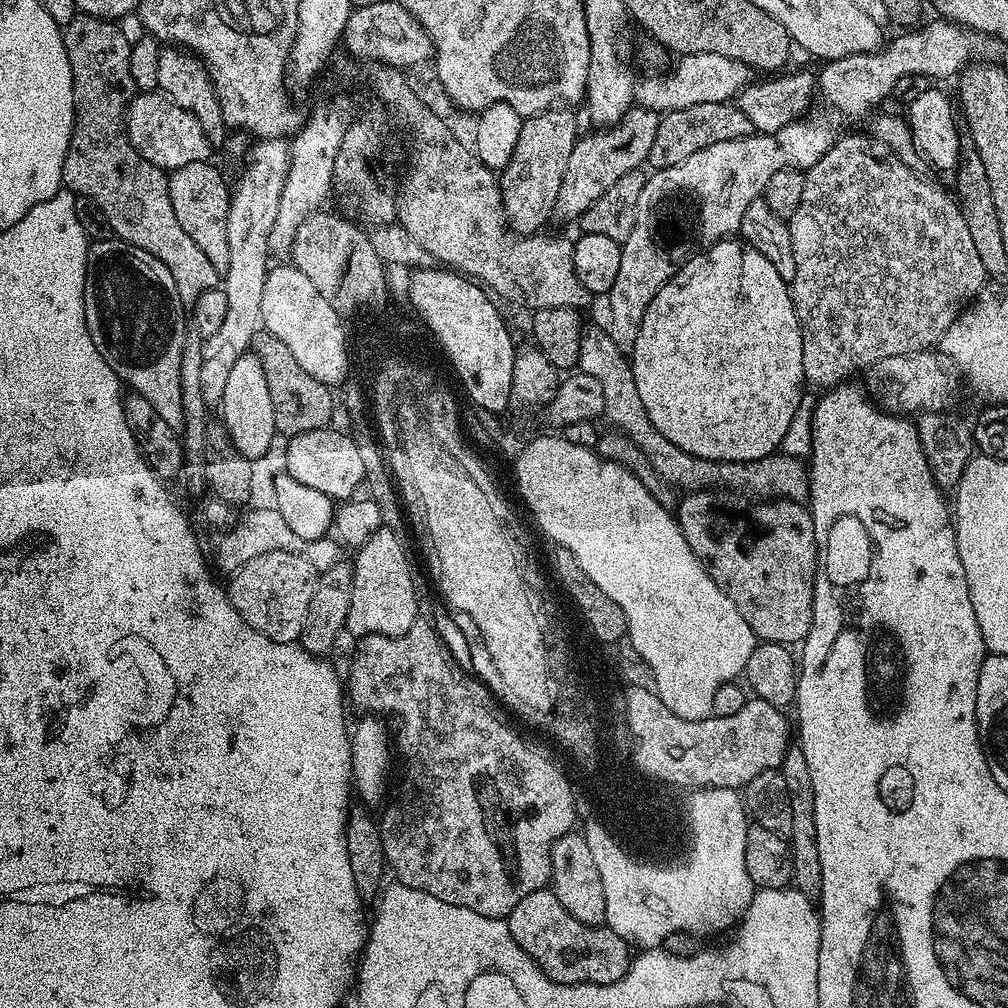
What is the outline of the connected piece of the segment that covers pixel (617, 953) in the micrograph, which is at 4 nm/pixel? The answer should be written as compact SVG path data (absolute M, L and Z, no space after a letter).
M545 886L526 894L512 913L507 916L508 929L530 954L530 958L550 978L559 984L613 984L628 972L630 945L614 930L604 924L578 922L562 902L554 895L551 887Z

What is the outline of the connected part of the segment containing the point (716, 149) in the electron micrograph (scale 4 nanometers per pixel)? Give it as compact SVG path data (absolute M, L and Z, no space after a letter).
M936 18L933 24L925 23L919 30L900 34L889 48L881 47L870 53L858 53L850 57L827 61L824 69L818 72L818 103L811 114L796 120L792 124L782 126L782 130L767 134L753 134L746 138L738 138L734 142L714 142L714 146L706 146L706 150L698 150L698 154L690 154L686 162L678 162L678 166L658 168L645 179L642 195L638 197L638 210L634 214L634 230L630 230L630 238L626 238L620 246L622 263L618 265L618 278L614 278L614 286L606 294L608 300L608 337L618 346L622 353L631 353L634 342L638 342L638 330L642 326L642 318L658 290L666 286L676 271L692 256L717 244L719 240L735 237L740 231L742 214L746 214L746 206L750 202L761 199L766 190L766 182L779 172L789 170L807 170L835 146L842 133L855 120L860 120L871 108L876 108L884 99L892 96L895 83L908 75L920 75L927 78L938 76L955 77L973 63L976 55L985 56L985 61L996 62L1006 50L1005 45L992 36L972 31L971 28L949 23L945 19Z

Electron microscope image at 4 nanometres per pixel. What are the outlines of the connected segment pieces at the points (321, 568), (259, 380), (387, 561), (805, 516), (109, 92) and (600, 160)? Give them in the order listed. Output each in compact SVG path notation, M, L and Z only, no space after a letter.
M255 510L249 511L249 515L244 522L236 529L229 529L228 534L222 535L214 546L214 558L212 557L215 567L231 574L236 572L251 558L256 558L260 554L274 553L274 552L288 552L305 555L307 561L317 570L317 573L328 571L332 566L341 561L342 554L340 554L341 545L331 537L324 537L318 540L306 540L299 537L290 529L290 526L283 521L280 511L272 510Z
M255 351L245 352L242 358L238 358L238 362L234 362L219 407L224 408L222 423L236 449L251 461L266 454L270 448L270 440L277 433L274 426L274 402L270 402L270 386L266 386L266 374L262 371L262 362Z
M381 526L373 536L358 548L354 559L353 597L350 598L350 610L347 621L347 631L352 631L356 638L362 636L401 636L414 626L418 618L416 612L416 584L412 581L412 568L408 565L408 556L404 553L404 544L391 532L387 526Z
M692 490L685 496L688 497L686 497L685 500L683 497L678 504L678 513L680 512L680 516L678 514L680 533L686 538L690 550L697 556L700 563L703 564L704 568L708 571L712 581L730 598L732 607L738 610L738 614L742 618L746 618L746 626L750 626L750 630L754 630L757 641L771 642L785 646L795 645L795 640L796 643L803 642L808 636L810 622L812 621L812 611L814 610L814 582L816 581L816 569L818 567L818 553L816 550L814 522L812 521L811 511L809 511L803 503L794 500L777 500L775 498L753 499L751 495L741 494L736 490Z
M80 14L63 29L66 54L70 58L76 107L76 129L72 132L72 141L64 163L64 184L77 197L87 196L92 204L99 207L119 239L154 254L154 258L158 258L158 262L162 262L166 270L170 270L170 278L174 278L181 304L192 306L199 296L206 294L206 290L217 287L222 276L214 270L214 266L210 266L210 258L206 258L206 254L198 250L194 238L190 238L190 234L186 234L186 230L182 230L182 225L178 223L174 206L170 202L165 169L146 162L146 158L142 158L142 154L138 154L138 150L134 150L130 142L126 117L128 105L132 103L138 89L130 74L132 44L124 37L123 30L116 27L120 26L111 20Z
M633 106L617 124L589 131L577 139L574 150L570 150L570 162L566 162L566 174L562 174L562 186L558 190L555 215L564 220L579 221L580 216L622 174L630 174L645 167L650 146L654 146L654 134L658 134L660 116L648 108Z

